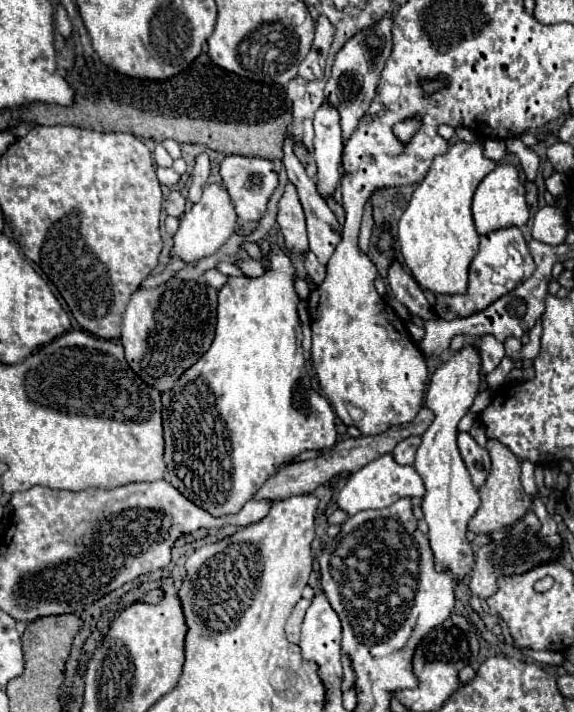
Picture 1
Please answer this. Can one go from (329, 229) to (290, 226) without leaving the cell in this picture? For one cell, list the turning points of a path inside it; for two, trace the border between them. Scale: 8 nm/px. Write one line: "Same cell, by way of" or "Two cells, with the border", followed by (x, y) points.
Two cells, with the border (289, 182), (291, 182), (297, 188), (297, 193), (299, 199), (301, 200), (303, 211), (305, 212), (306, 230), (309, 244), (308, 250)

